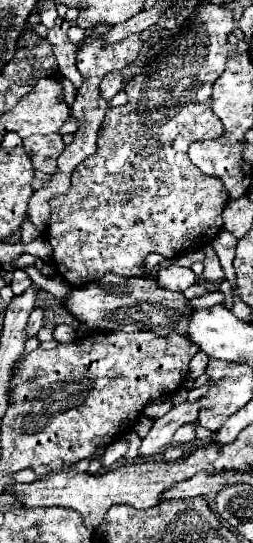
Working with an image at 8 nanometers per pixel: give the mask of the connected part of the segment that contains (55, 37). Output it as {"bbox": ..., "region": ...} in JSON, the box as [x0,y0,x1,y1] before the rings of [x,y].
{"bbox":[48,18,82,86],"region":[[[56,18],[56,26],[52,30],[48,30],[48,40],[54,48],[54,56],[56,56],[56,62],[58,62],[58,70],[64,78],[72,80],[74,86],[82,84],[82,76],[76,68],[76,44],[72,44],[66,36],[70,28],[70,22],[66,22],[64,18]]]}

